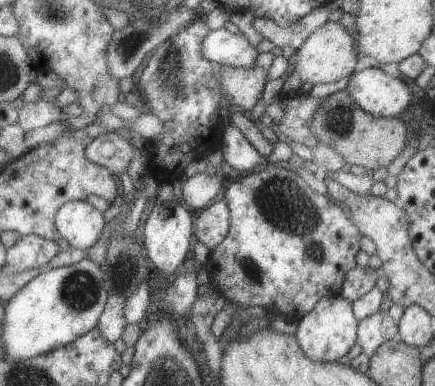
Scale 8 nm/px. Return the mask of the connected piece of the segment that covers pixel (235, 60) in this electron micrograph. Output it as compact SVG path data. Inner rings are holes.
M226 27L211 30L203 40L202 52L217 65L253 69L258 51L244 33L233 33Z

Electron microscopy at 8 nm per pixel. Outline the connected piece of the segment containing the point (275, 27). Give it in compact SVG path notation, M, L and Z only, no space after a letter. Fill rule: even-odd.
M327 4L319 6L288 26L280 26L268 18L255 18L254 27L264 38L273 42L277 50L281 50L283 46L298 50L317 28L328 22L330 12L332 10Z

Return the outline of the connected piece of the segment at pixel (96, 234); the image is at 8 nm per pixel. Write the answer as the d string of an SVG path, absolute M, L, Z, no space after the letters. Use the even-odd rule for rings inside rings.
M75 200L62 207L57 216L57 225L73 248L86 250L100 240L106 220L104 214L90 206L88 201Z

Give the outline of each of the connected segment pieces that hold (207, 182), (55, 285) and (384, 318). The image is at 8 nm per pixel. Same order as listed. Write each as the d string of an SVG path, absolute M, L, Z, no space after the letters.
M226 169L216 175L196 173L191 176L183 185L183 196L188 206L192 208L206 208L216 198L216 194L222 190L224 175L229 174Z
M88 258L38 275L5 306L3 337L7 359L33 359L73 345L99 324L108 296L104 270Z
M388 311L375 312L357 324L357 343L371 357L374 351L387 340L398 337L397 322Z

